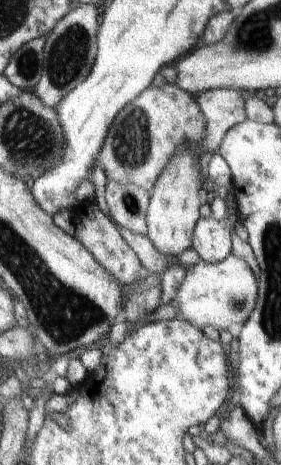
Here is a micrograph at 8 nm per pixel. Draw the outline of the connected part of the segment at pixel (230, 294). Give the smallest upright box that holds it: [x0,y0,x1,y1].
[171,254,259,331]

